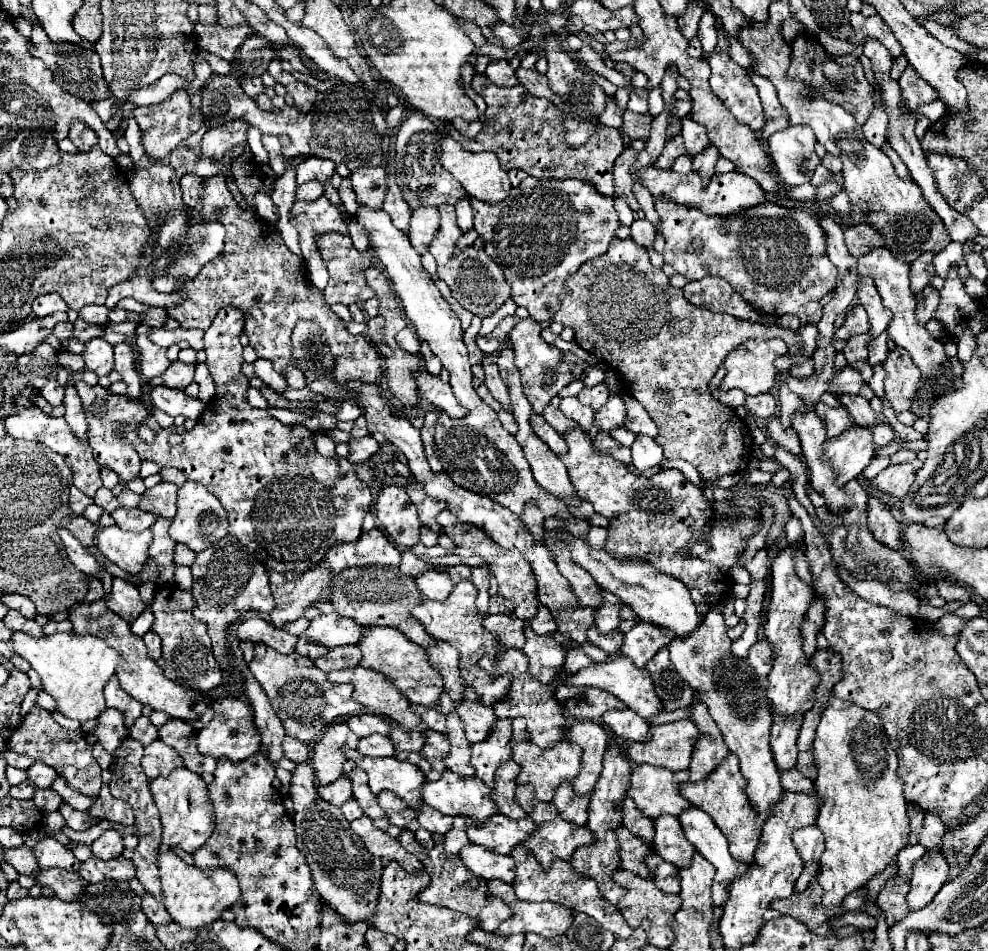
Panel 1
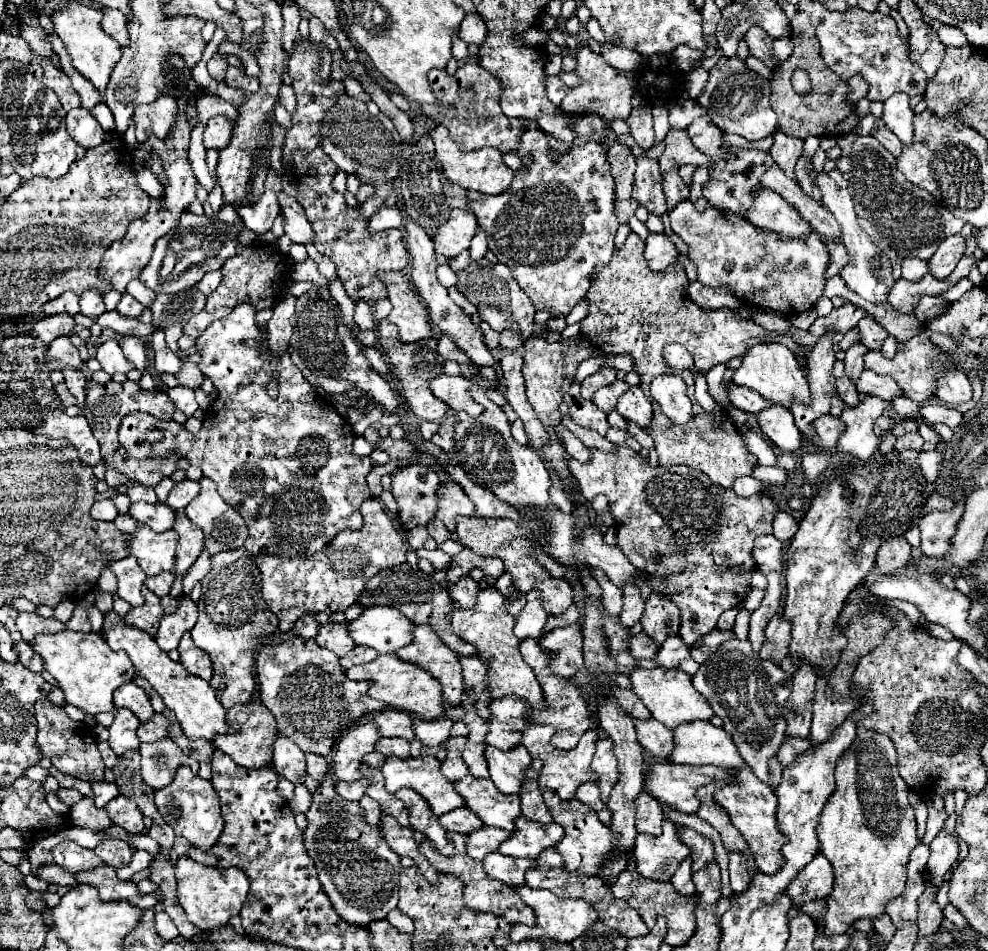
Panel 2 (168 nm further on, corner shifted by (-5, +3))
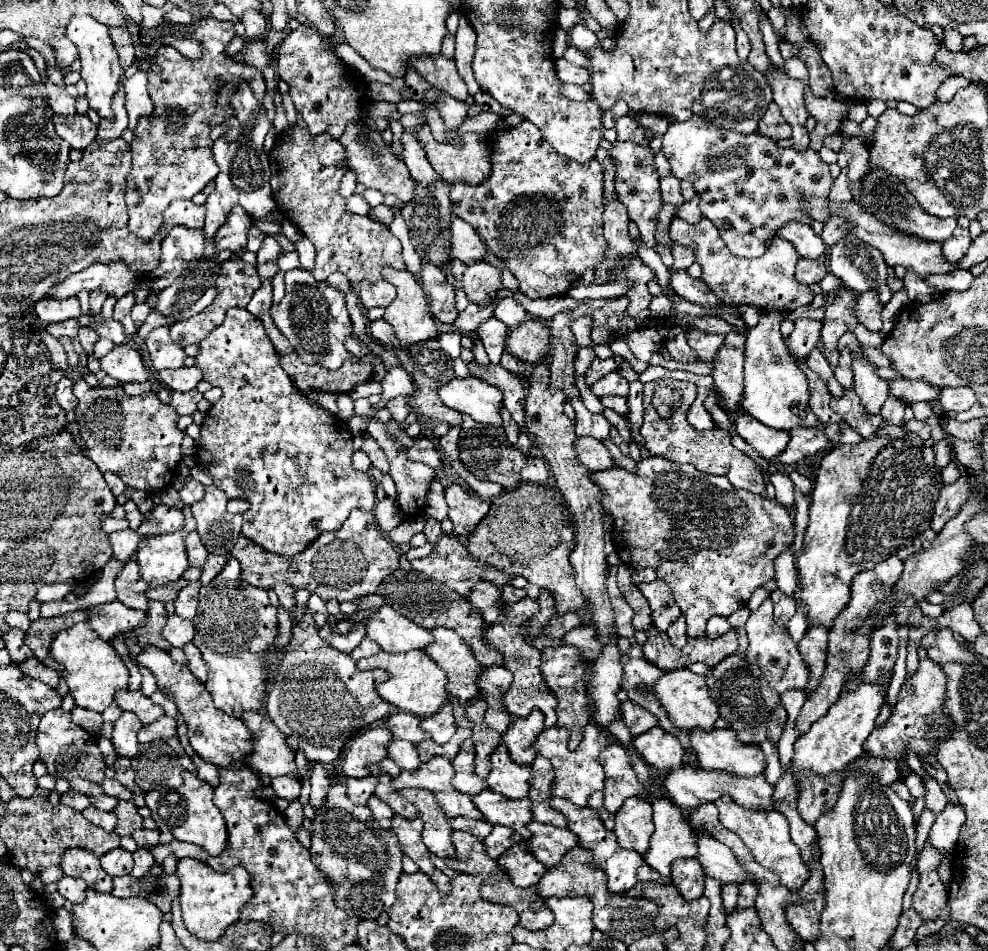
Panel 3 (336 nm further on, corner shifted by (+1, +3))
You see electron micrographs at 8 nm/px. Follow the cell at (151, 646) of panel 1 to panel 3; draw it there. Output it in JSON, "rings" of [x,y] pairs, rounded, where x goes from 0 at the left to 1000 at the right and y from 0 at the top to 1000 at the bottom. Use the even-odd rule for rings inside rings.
{"rings":[[[172,647],[164,668],[166,668],[166,672],[170,672],[170,676],[174,680],[186,680],[188,676],[192,676],[196,672],[196,655],[190,651],[184,651],[180,647]]]}

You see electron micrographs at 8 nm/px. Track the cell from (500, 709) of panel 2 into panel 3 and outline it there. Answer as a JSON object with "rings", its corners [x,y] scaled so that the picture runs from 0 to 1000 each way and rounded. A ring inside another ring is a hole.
{"rings":[[[540,746],[532,756],[522,754],[516,767],[508,773],[508,779],[516,788],[516,796],[520,802],[526,804],[538,804],[538,798],[543,798],[543,788],[538,781],[543,779],[543,773],[551,769],[551,752],[549,748]]]}

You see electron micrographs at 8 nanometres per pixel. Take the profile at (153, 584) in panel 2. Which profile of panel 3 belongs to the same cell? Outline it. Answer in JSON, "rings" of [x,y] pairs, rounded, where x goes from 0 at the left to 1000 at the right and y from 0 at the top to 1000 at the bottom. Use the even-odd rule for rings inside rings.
{"rings":[[[178,611],[178,613],[168,615],[168,617],[152,617],[152,619],[148,621],[148,628],[150,628],[150,630],[158,630],[158,632],[162,632],[162,634],[178,632],[180,621],[182,621],[186,615],[190,615],[190,611]]]}

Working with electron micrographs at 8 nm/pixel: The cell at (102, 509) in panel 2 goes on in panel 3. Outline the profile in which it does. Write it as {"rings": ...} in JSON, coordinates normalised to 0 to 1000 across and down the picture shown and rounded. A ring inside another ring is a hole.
{"rings":[[[107,544],[103,548],[103,556],[107,560],[115,560],[115,558],[123,558],[123,556],[130,556],[130,548],[128,546],[113,546],[113,544]]]}

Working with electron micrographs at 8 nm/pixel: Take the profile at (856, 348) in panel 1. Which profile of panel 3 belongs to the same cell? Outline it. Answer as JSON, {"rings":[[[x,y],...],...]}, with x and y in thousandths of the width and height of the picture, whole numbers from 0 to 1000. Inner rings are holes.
{"rings":[[[852,367],[850,371],[850,380],[848,384],[844,386],[844,394],[848,399],[848,403],[856,409],[862,407],[862,375],[860,375],[860,367]]]}

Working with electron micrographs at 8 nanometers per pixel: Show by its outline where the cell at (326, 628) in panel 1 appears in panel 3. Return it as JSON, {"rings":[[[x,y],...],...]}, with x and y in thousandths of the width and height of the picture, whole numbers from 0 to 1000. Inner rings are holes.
{"rings":[[[393,636],[385,638],[385,642],[370,653],[370,668],[391,687],[411,687],[437,676],[437,666],[433,661],[417,655]]]}

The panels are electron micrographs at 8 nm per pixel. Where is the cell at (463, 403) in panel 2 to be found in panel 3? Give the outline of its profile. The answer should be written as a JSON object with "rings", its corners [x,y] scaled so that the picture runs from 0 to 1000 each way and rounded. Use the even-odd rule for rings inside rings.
{"rings":[[[484,396],[457,399],[443,411],[443,415],[451,424],[451,428],[476,436],[480,443],[500,449],[508,447],[506,438],[506,430],[510,428],[508,411],[490,399]]]}

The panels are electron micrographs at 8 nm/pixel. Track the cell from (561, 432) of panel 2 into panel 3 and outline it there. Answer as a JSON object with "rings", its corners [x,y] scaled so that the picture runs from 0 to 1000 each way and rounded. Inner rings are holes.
{"rings":[[[585,460],[583,462],[583,476],[585,485],[595,491],[597,495],[607,493],[623,493],[623,487],[619,485],[615,472],[609,468],[609,464],[599,460]]]}

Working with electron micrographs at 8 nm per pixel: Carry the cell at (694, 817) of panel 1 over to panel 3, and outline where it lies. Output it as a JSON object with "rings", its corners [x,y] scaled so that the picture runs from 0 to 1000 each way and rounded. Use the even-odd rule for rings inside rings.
{"rings":[[[751,928],[749,931],[749,941],[747,941],[747,956],[763,954],[765,941],[767,941],[767,937],[765,937],[763,928]]]}

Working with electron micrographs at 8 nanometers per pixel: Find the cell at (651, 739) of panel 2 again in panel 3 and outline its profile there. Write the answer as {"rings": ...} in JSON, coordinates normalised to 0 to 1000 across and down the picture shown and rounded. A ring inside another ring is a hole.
{"rings":[[[662,764],[662,767],[646,773],[640,781],[646,788],[648,796],[670,813],[676,813],[676,811],[680,811],[680,807],[690,804],[692,788],[690,788],[688,779],[680,771],[676,771],[668,764]]]}

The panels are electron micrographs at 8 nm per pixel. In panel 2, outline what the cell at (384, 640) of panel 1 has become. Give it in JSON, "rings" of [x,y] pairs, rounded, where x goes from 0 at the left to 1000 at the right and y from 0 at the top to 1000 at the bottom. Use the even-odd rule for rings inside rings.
{"rings":[[[421,657],[415,678],[403,682],[399,689],[411,697],[427,701],[447,720],[447,733],[453,741],[466,741],[468,731],[468,703],[464,687],[447,676],[447,672],[433,659]]]}

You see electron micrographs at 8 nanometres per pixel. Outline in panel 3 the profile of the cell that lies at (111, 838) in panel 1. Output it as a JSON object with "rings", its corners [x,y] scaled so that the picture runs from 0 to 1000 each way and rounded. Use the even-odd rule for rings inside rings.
{"rings":[[[113,893],[111,897],[101,901],[103,905],[103,914],[111,920],[111,922],[123,922],[130,920],[134,916],[134,897],[126,895],[126,893]]]}

